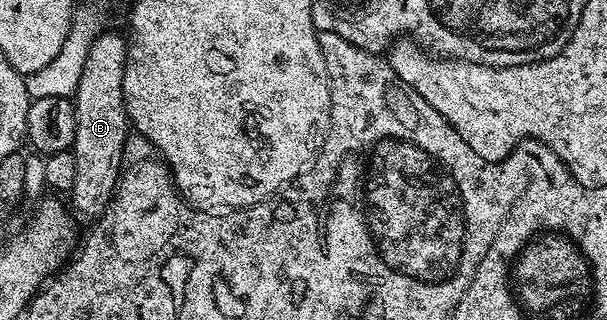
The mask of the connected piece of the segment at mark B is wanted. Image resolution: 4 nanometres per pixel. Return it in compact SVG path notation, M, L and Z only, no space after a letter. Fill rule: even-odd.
M112 30L102 32L91 46L91 54L87 54L87 66L83 66L83 78L73 100L75 134L71 151L75 154L75 186L71 208L82 221L93 222L104 214L123 175L121 155L125 152L125 135L131 132L123 98L123 70L128 49L122 33L120 36Z

